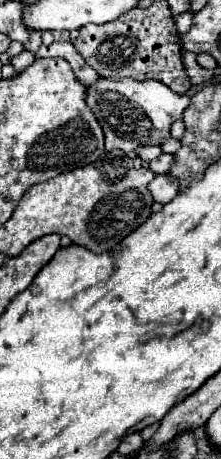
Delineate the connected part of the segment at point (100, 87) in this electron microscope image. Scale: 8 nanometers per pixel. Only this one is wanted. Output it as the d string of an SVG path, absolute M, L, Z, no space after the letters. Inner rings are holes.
M101 79L99 83L87 87L87 105L91 105L97 121L105 131L105 149L121 149L125 153L135 153L143 145L161 145L169 133L171 125L183 119L183 111L189 107L189 97L171 91L159 81L111 81Z

